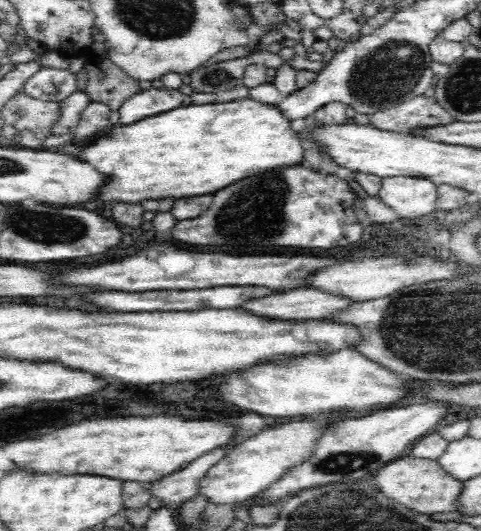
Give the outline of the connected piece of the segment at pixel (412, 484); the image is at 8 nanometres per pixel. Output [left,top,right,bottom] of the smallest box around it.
[374,455,465,514]

